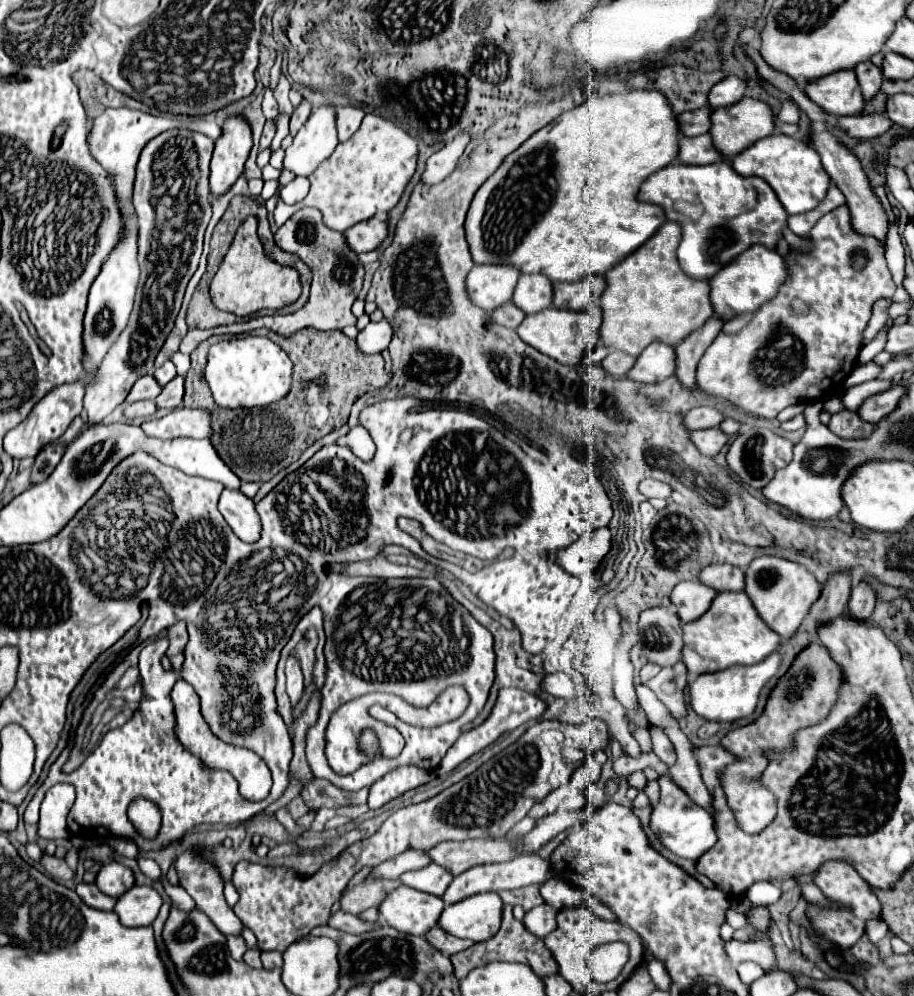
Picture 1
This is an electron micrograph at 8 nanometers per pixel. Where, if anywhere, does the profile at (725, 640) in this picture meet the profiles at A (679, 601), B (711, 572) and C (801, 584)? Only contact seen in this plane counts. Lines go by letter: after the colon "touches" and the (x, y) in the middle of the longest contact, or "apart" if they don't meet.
A: touches (704, 613)
B: touches (731, 590)
C: touches (761, 617)

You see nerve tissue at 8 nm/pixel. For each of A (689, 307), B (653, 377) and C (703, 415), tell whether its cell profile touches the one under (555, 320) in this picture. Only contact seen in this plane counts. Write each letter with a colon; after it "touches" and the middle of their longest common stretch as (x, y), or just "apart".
A: touches (600, 326)
B: apart
C: apart

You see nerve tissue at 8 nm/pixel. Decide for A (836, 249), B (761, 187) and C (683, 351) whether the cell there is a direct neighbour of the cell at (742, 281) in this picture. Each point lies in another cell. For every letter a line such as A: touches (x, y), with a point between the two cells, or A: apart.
A: touches (768, 299)
B: touches (742, 253)
C: touches (720, 315)

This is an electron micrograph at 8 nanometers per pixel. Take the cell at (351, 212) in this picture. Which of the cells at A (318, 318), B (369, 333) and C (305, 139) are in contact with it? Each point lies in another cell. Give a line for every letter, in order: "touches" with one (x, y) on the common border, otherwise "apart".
A: touches (321, 215)
B: apart
C: touches (322, 161)

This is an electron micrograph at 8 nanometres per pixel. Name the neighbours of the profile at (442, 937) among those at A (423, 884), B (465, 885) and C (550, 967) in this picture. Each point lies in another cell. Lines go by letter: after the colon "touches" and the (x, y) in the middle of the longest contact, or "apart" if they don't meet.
A: apart
B: apart
C: touches (462, 951)

